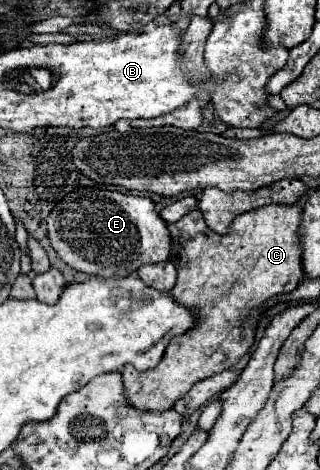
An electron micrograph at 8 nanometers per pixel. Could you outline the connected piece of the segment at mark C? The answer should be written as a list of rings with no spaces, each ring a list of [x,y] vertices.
[[[270,204],[246,214],[240,214],[234,224],[230,226],[230,232],[226,236],[214,234],[200,210],[188,212],[182,216],[182,220],[168,224],[168,230],[172,234],[172,254],[170,262],[178,270],[176,286],[170,290],[172,298],[180,302],[182,306],[190,308],[196,314],[196,324],[192,330],[172,338],[168,344],[160,364],[152,370],[138,372],[134,366],[126,366],[122,372],[124,382],[124,400],[130,406],[138,406],[140,410],[170,410],[176,400],[180,400],[196,382],[216,376],[228,368],[232,368],[254,344],[254,332],[258,326],[258,318],[264,310],[266,300],[292,292],[300,280],[304,278],[302,264],[300,264],[300,240],[298,240],[298,228],[302,222],[302,206],[280,206]]]

